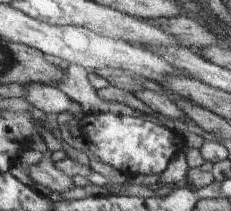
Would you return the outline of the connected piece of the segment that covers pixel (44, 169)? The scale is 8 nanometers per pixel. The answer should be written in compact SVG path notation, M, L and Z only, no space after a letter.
M44 154L38 163L27 165L26 168L34 183L48 187L55 193L63 193L75 186L72 177L55 167L50 154Z

